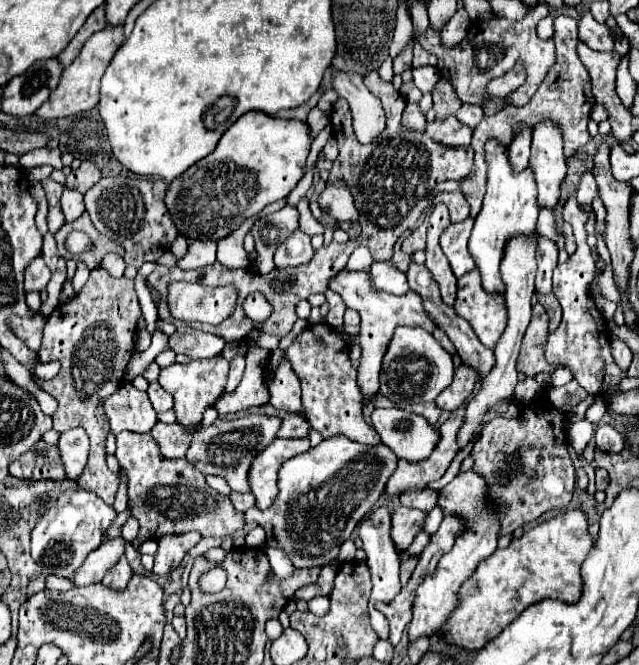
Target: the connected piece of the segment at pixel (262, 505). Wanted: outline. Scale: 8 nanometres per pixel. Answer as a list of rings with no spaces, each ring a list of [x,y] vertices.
[[[276,438],[262,454],[254,458],[248,470],[248,484],[250,492],[256,498],[256,508],[266,510],[272,506],[276,492],[278,492],[278,468],[292,456],[298,456],[300,452],[310,450],[308,438],[298,440],[284,440]]]

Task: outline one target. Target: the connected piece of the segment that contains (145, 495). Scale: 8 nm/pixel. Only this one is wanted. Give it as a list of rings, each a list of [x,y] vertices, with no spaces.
[[[122,432],[116,440],[120,474],[128,476],[130,514],[140,524],[138,536],[130,542],[134,550],[138,550],[142,542],[160,540],[166,534],[184,534],[194,530],[202,536],[226,538],[244,526],[244,514],[232,508],[230,498],[212,490],[206,484],[204,474],[198,474],[186,458],[164,458],[150,434]]]

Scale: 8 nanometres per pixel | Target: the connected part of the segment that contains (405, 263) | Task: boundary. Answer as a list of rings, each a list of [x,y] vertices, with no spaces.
[[[407,230],[398,240],[396,241],[396,246],[394,246],[394,256],[392,256],[392,260],[394,260],[394,264],[398,266],[398,270],[402,270],[402,272],[406,272],[408,270],[408,266],[410,266],[410,262],[412,262],[412,256],[410,254],[404,254],[402,252],[402,242],[412,233],[412,230]]]

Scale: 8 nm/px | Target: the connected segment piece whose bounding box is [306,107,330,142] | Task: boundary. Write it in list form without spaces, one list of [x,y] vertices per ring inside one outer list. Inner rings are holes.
[[[313,108],[307,117],[307,124],[310,129],[311,142],[315,139],[318,133],[330,124],[329,114],[321,111],[319,108]]]

